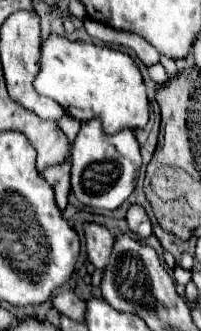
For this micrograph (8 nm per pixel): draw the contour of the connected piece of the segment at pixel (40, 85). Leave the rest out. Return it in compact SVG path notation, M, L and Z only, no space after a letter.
M51 34L41 42L41 62L35 76L35 90L63 106L65 114L79 122L101 118L103 130L113 134L123 128L143 128L149 120L149 102L143 78L129 54L91 42L71 42Z

